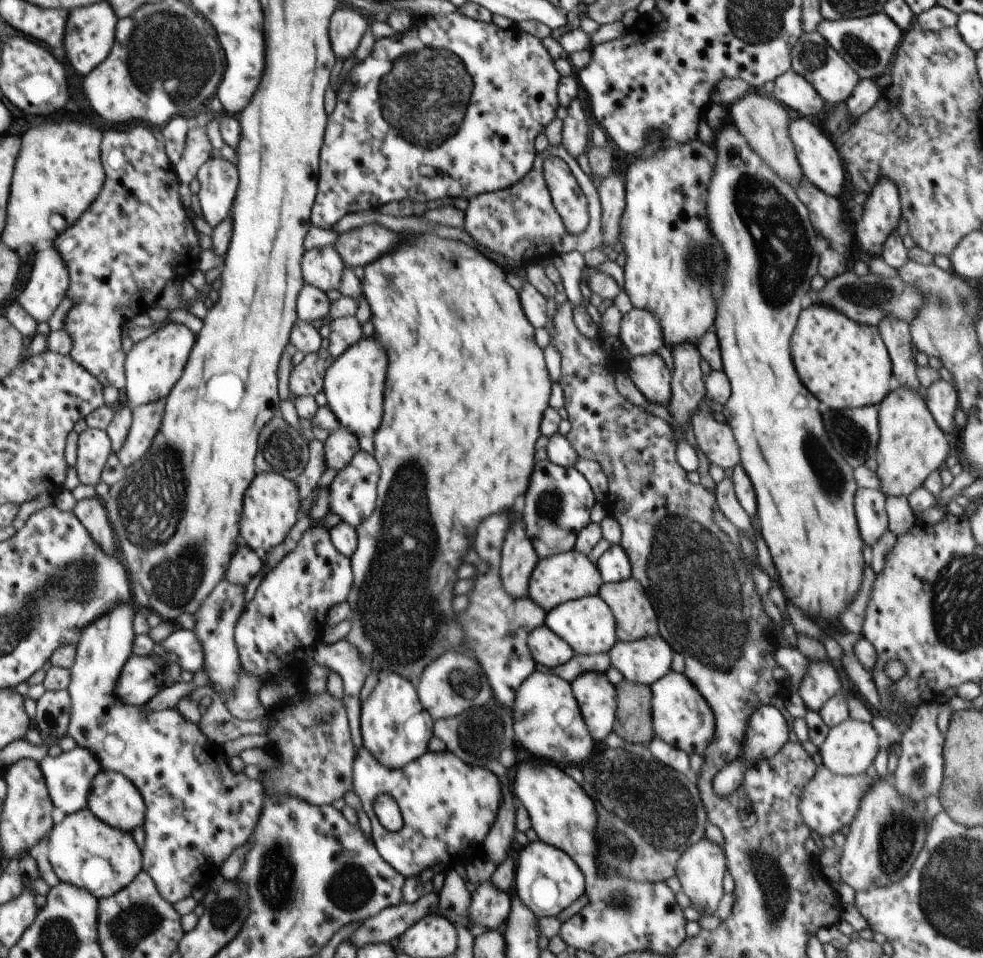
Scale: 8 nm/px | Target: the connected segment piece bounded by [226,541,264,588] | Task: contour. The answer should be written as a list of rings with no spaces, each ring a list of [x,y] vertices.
[[[239,541],[238,550],[232,557],[232,564],[228,565],[228,583],[234,583],[241,587],[250,584],[250,580],[258,574],[259,570],[263,570],[264,563],[262,559],[248,545]]]

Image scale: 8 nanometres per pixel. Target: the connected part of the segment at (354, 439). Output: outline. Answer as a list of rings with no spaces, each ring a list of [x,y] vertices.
[[[339,426],[324,443],[327,468],[342,470],[360,450],[359,437],[346,427]]]

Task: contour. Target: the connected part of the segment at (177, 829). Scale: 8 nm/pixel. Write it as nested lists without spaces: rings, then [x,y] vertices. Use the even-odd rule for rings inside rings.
[[[120,603],[83,630],[70,668],[71,681],[67,691],[71,696],[71,717],[67,735],[76,741],[78,747],[91,750],[102,769],[127,775],[138,787],[147,807],[143,824],[144,872],[154,879],[159,893],[174,904],[188,898],[196,886],[206,888],[234,850],[246,845],[260,818],[265,788],[261,779],[250,779],[244,772],[232,772],[228,767],[228,747],[211,741],[197,724],[178,714],[176,707],[164,712],[146,711],[142,707],[125,705],[116,696],[115,688],[119,685],[124,665],[133,655],[132,642],[136,636],[132,630],[132,616],[134,612],[130,606]]]

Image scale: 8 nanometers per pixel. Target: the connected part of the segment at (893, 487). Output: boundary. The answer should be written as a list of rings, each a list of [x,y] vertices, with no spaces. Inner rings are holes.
[[[895,384],[886,398],[879,406],[879,443],[877,446],[876,460],[878,462],[877,476],[882,483],[882,492],[886,496],[908,496],[919,486],[923,486],[924,480],[929,474],[938,471],[945,465],[945,460],[952,453],[950,440],[946,433],[937,425],[925,398],[912,387]]]

